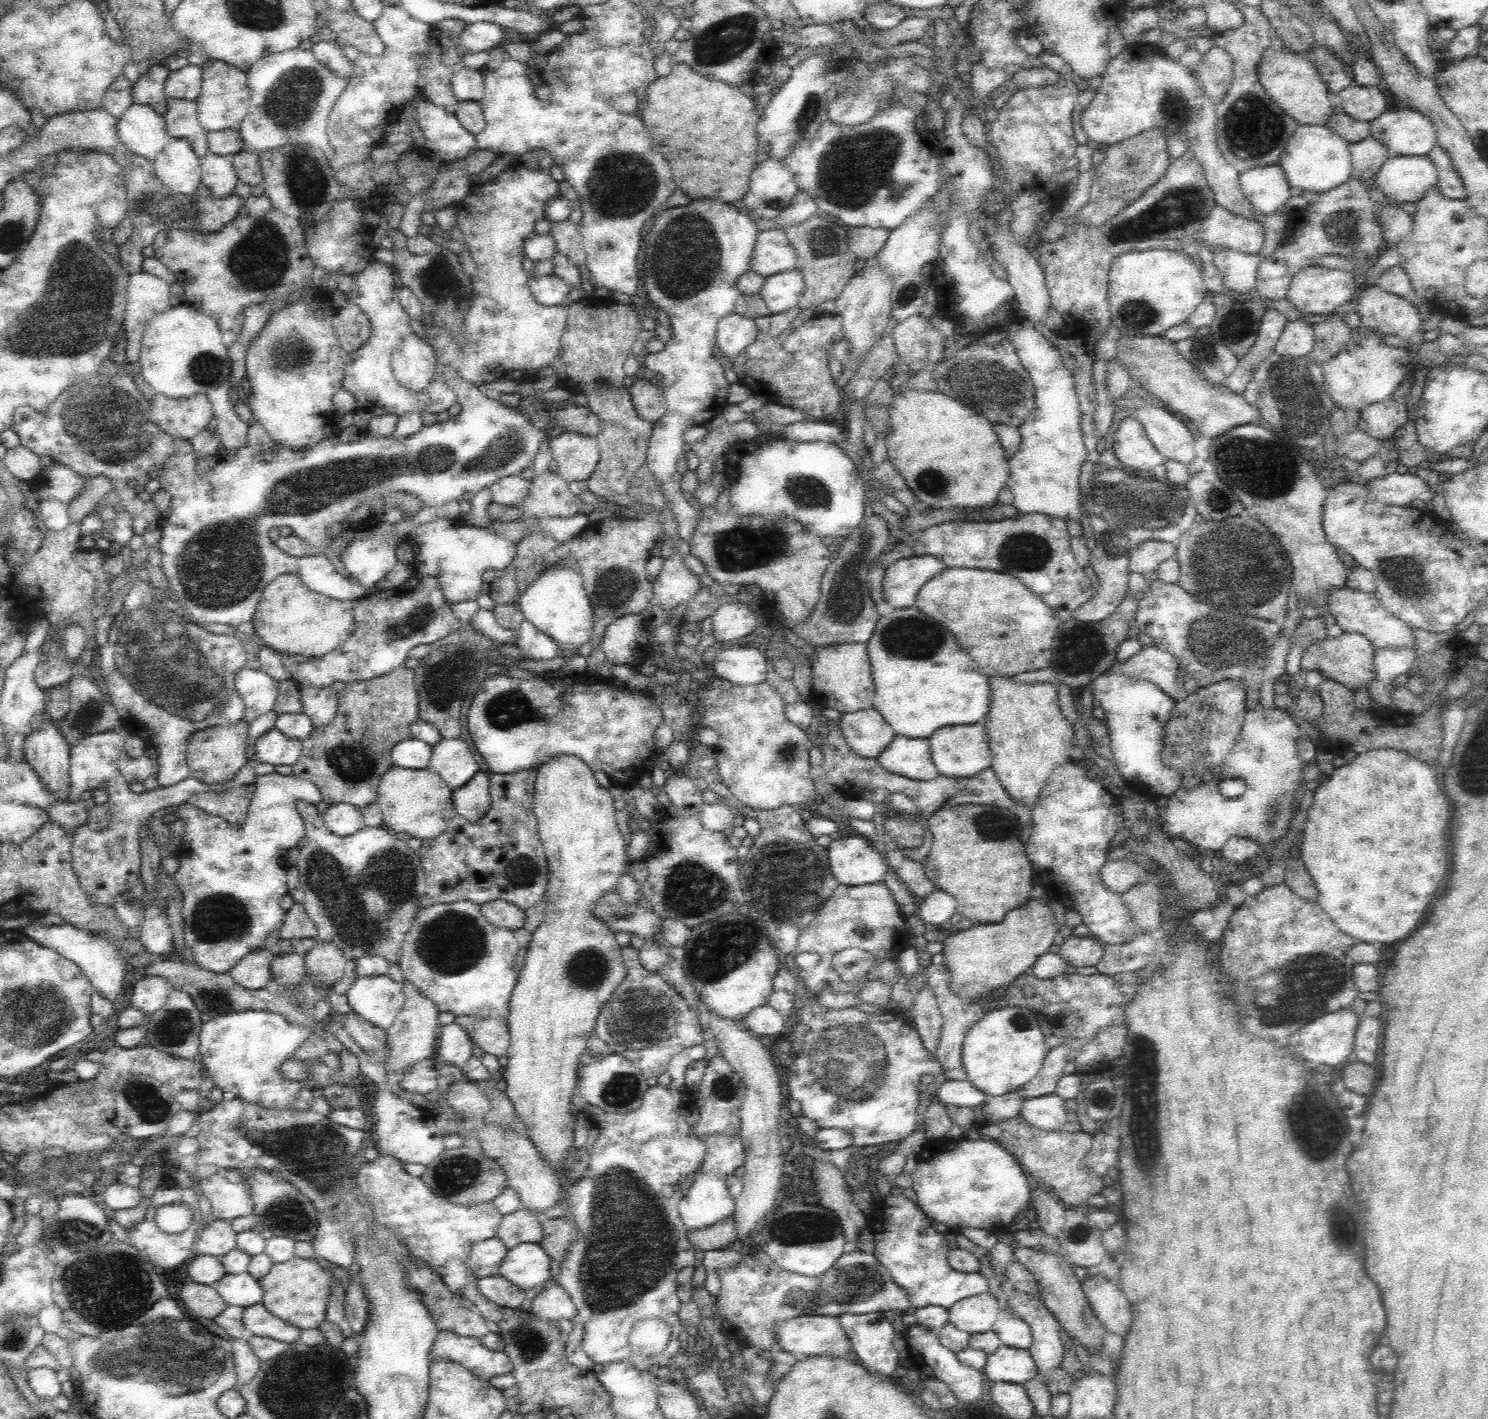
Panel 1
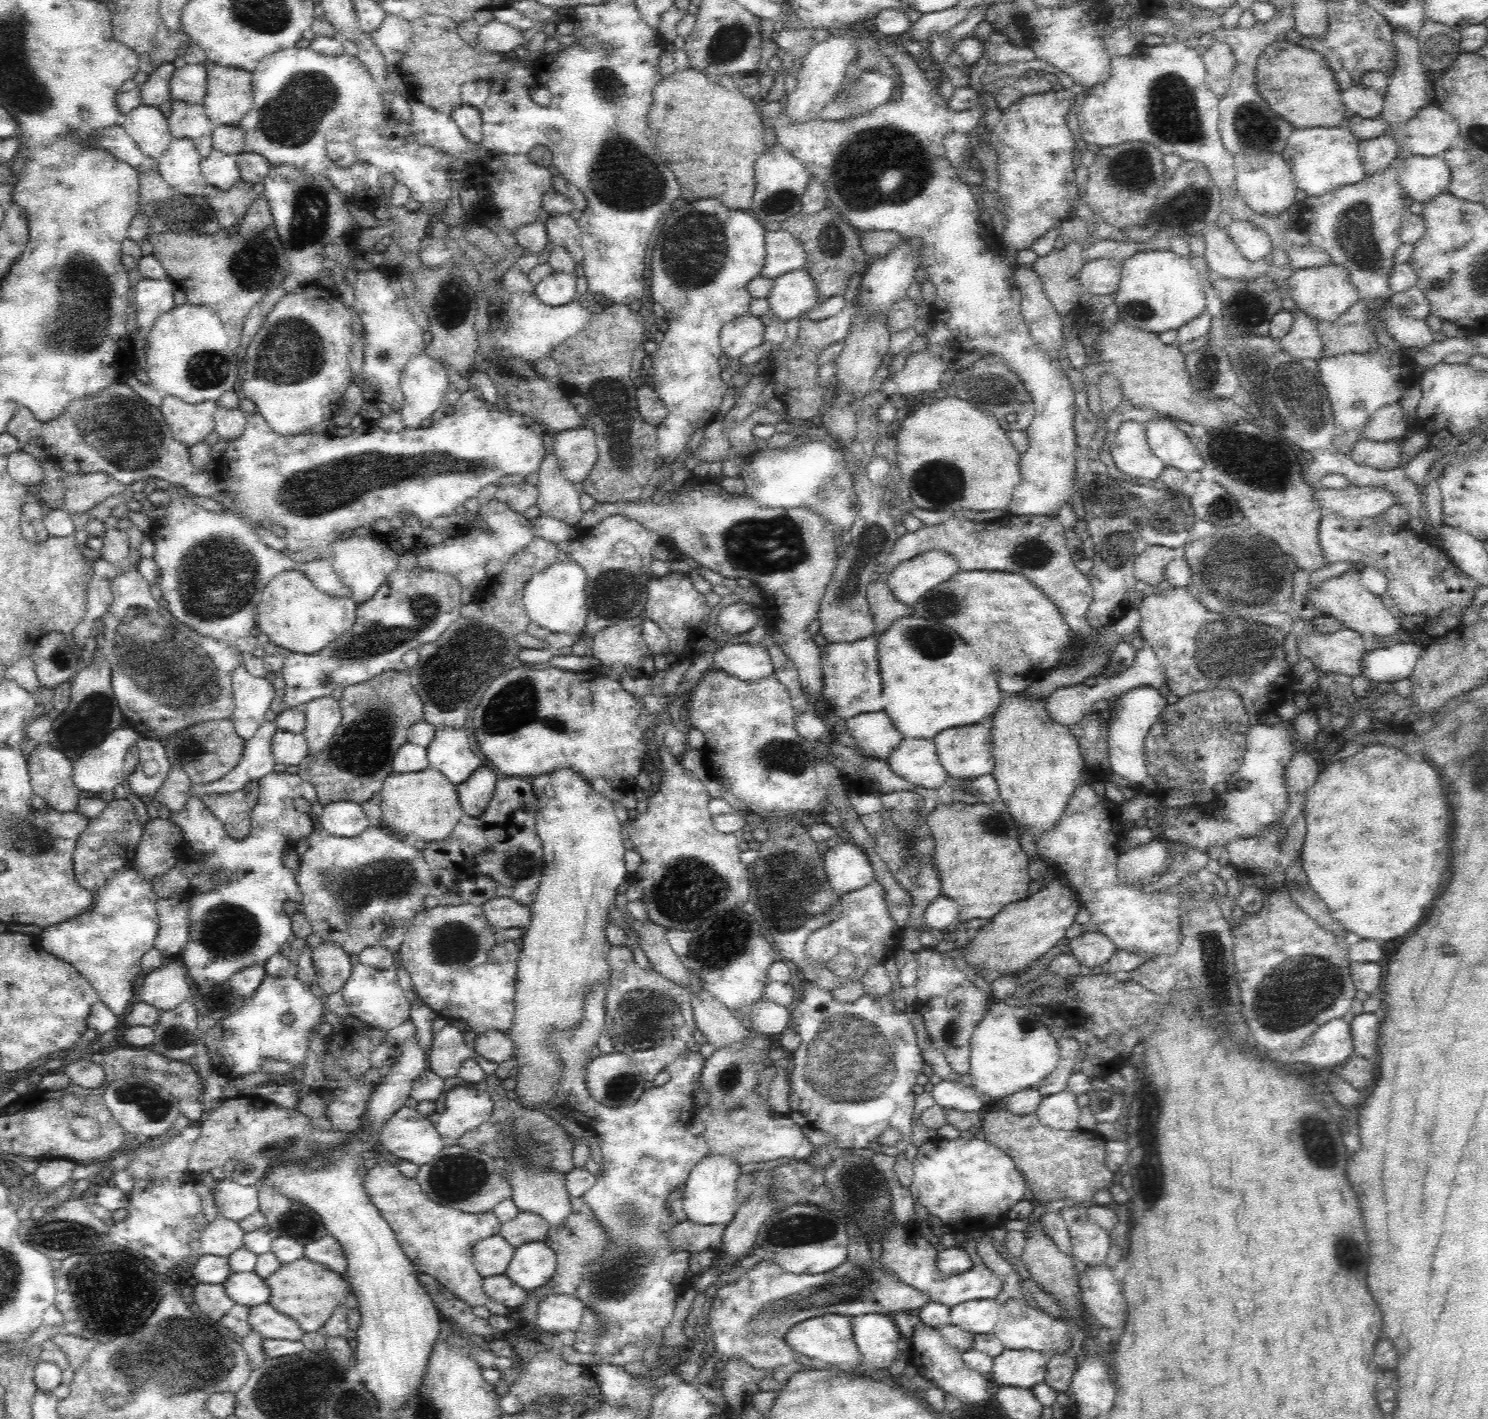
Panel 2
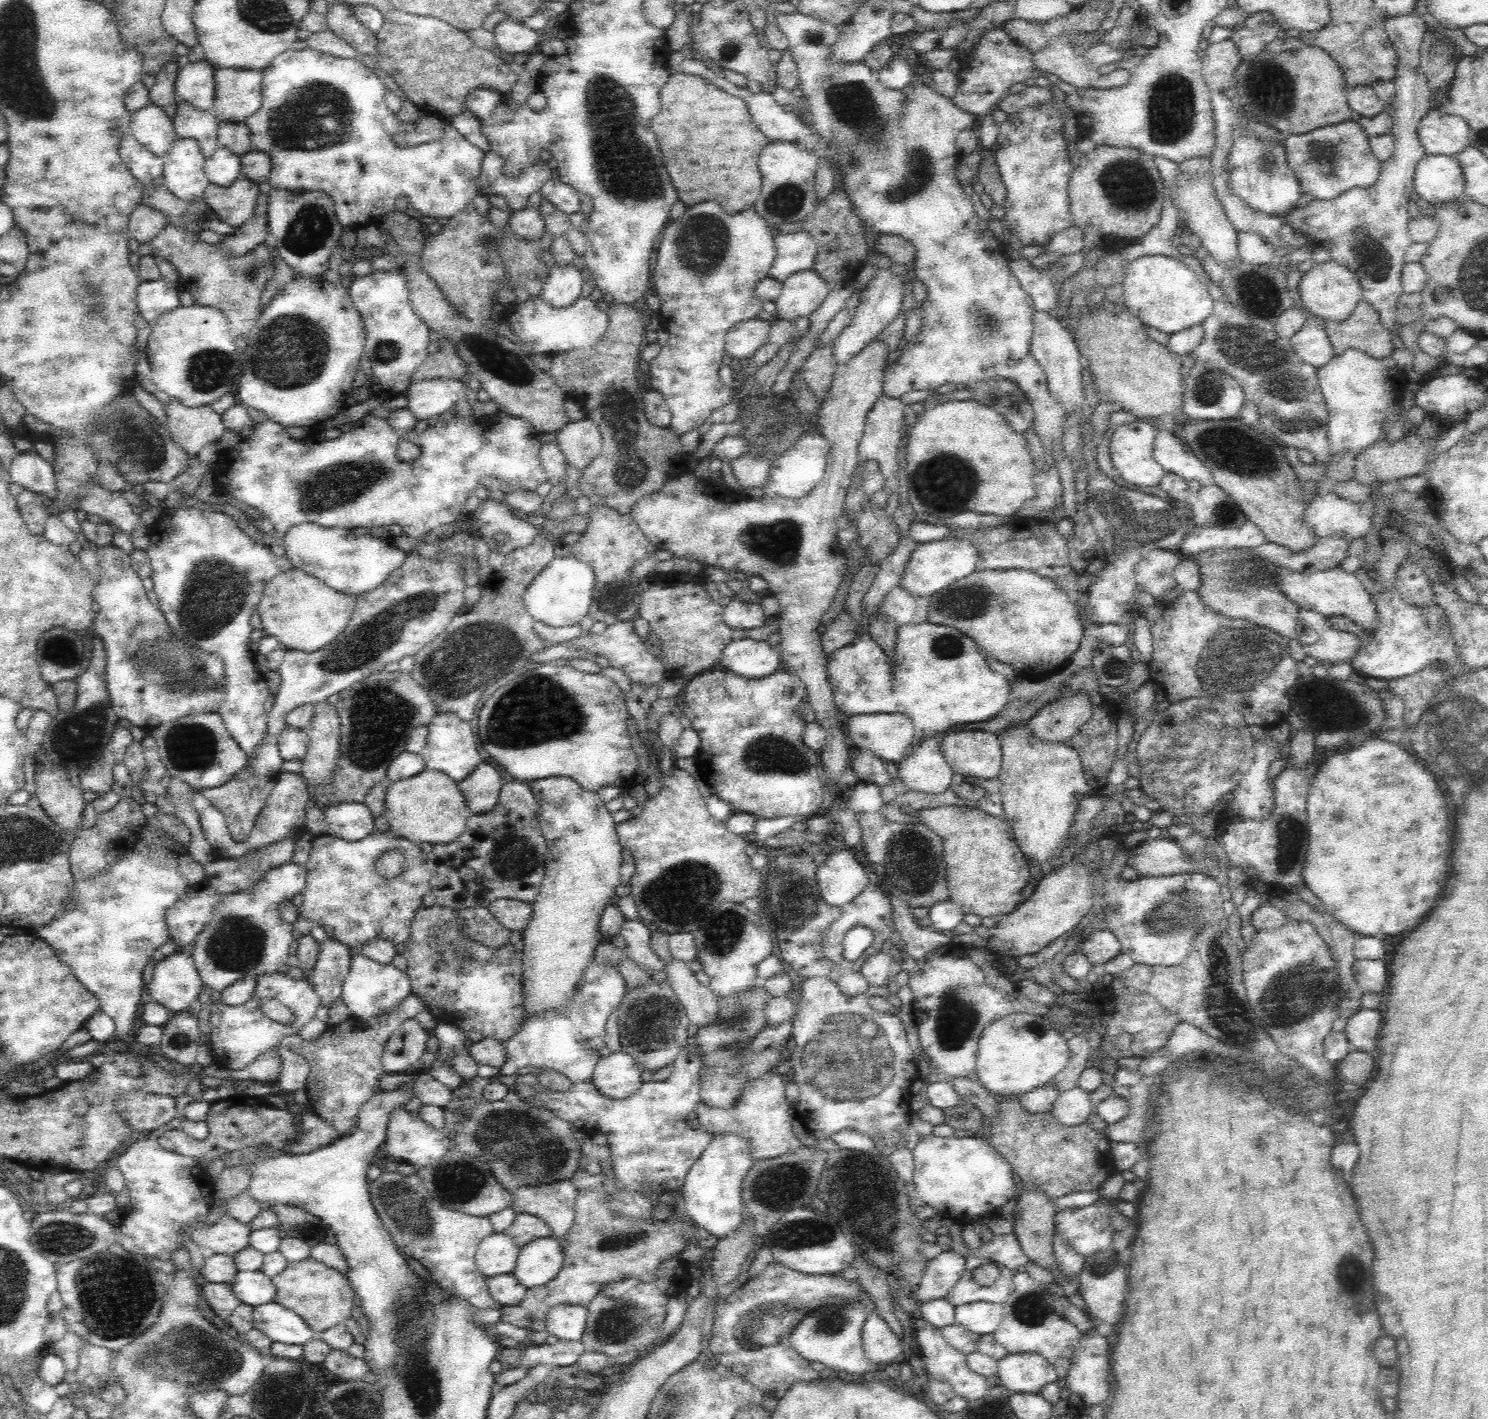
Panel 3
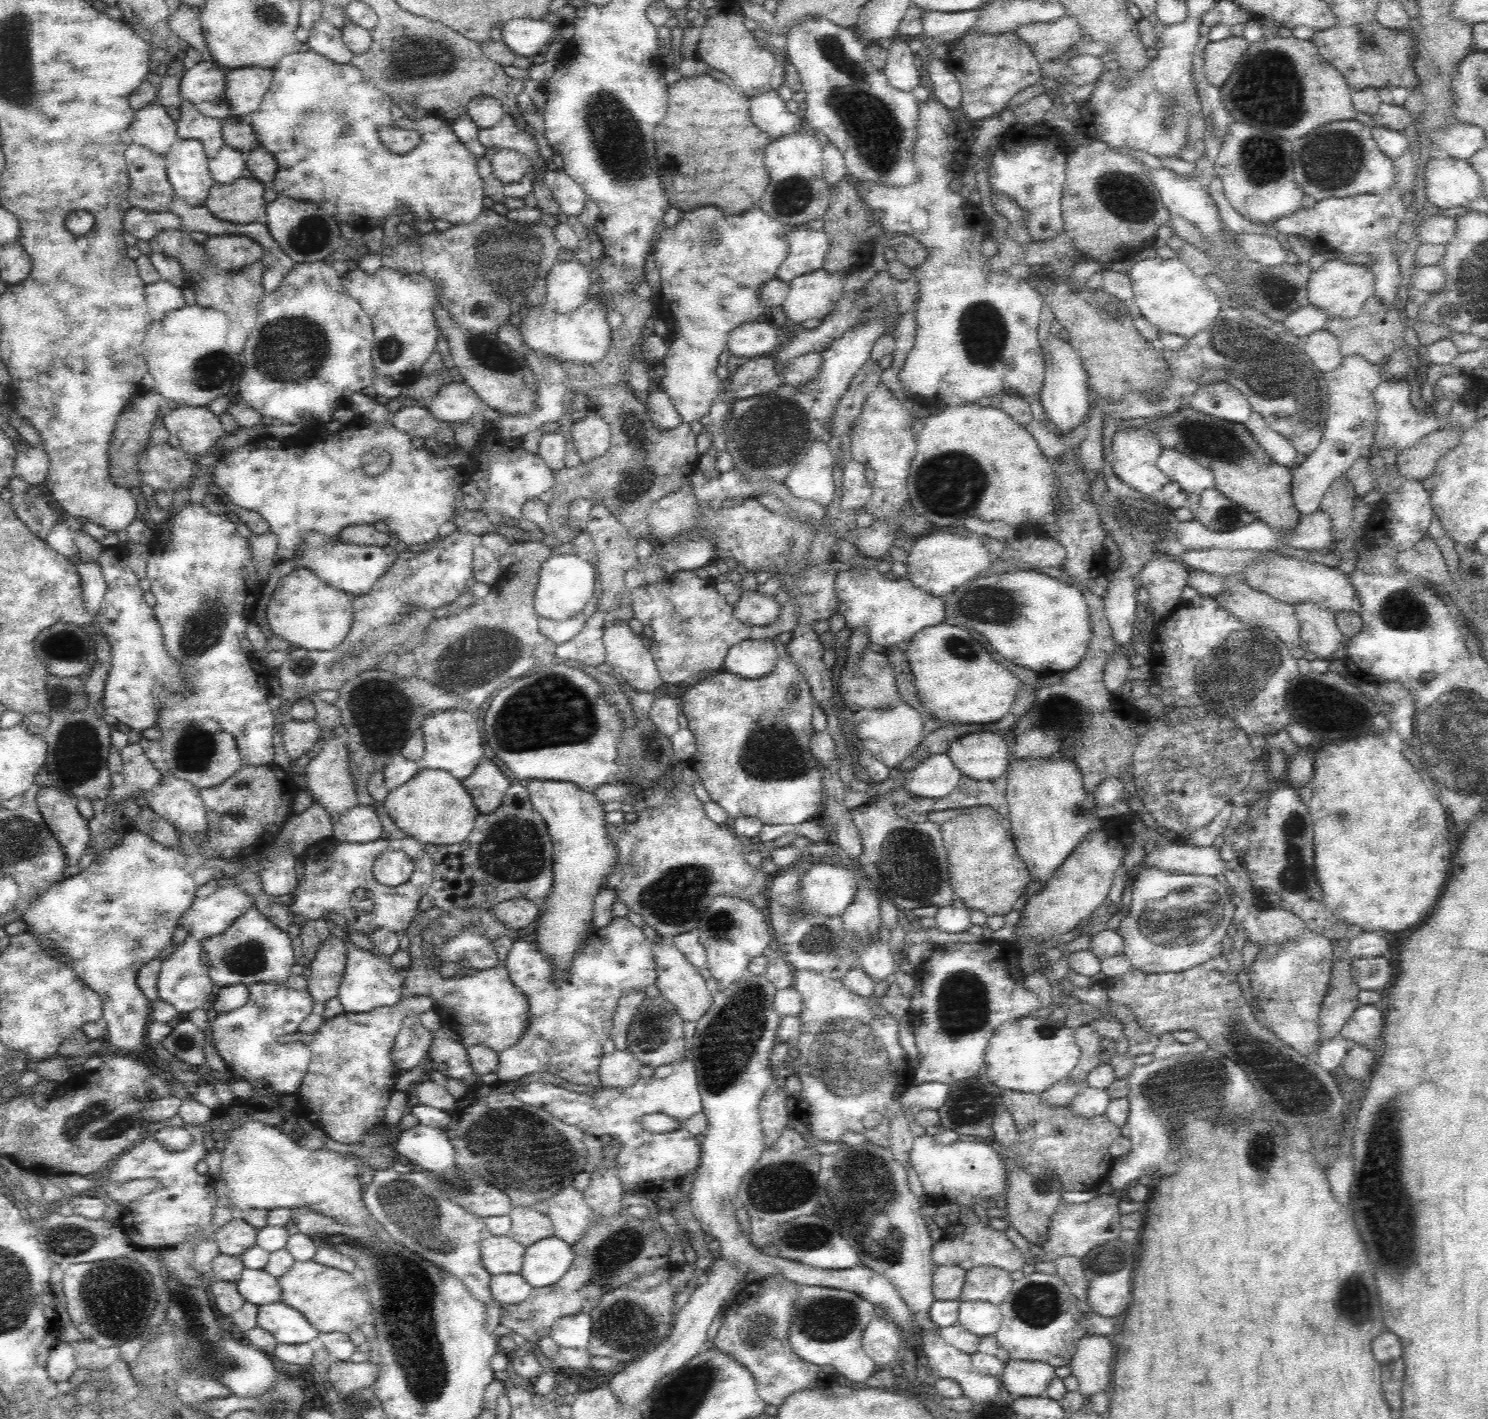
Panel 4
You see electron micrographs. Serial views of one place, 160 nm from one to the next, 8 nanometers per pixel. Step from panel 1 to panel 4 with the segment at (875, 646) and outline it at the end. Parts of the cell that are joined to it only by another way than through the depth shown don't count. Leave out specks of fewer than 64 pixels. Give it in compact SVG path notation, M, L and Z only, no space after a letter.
M943 621L937 626L923 628L908 641L909 645L905 653L912 675L914 675L914 685L918 689L918 697L924 704L922 712L928 712L934 718L942 718L942 720L949 720L952 723L988 724L988 722L1000 720L1010 710L1022 682L1004 666L1008 663L999 659L993 651L988 652L982 646L982 639L978 635L972 634L962 626L950 626Z

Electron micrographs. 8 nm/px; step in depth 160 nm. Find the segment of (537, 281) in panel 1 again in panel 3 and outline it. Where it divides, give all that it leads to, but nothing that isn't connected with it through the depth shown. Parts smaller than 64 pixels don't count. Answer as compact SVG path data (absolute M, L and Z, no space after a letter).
M552 266L540 296L554 308L566 308L578 300L587 289L576 266Z

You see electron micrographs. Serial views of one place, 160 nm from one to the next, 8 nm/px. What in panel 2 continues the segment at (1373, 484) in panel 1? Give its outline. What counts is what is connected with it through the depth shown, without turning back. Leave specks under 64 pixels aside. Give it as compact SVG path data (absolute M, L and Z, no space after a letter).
M1346 486L1342 490L1316 489L1322 516L1336 513L1348 519L1380 517L1398 502L1396 493L1380 487Z

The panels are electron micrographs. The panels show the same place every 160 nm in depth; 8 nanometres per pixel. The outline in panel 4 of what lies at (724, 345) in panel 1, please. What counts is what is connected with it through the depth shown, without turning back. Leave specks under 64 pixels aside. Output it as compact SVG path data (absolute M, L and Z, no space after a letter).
M768 321L740 324L727 336L730 353L748 358L771 354L779 343L778 329Z

